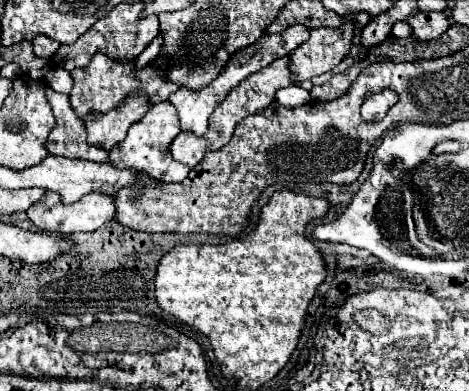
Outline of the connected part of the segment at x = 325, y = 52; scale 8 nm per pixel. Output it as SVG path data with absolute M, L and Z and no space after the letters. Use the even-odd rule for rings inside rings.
M347 22L341 28L317 28L311 30L311 38L289 54L289 70L295 82L311 80L337 66L351 48L353 24Z

